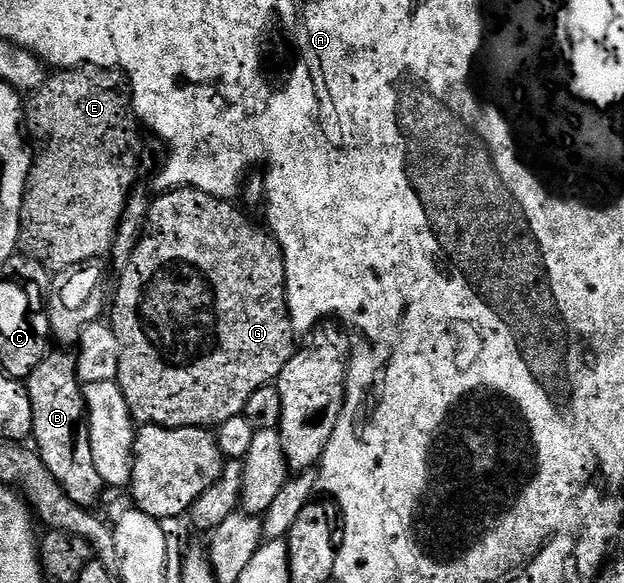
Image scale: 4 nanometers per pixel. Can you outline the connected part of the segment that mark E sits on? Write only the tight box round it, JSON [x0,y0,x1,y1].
[20,66,140,270]

